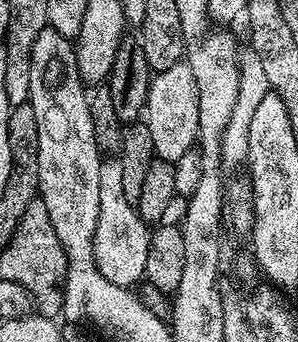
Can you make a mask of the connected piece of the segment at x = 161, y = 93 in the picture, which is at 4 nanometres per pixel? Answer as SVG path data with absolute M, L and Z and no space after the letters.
M189 62L172 65L172 69L157 72L151 78L144 120L144 131L151 139L154 154L168 164L175 165L195 144L198 137L198 86L192 77Z

